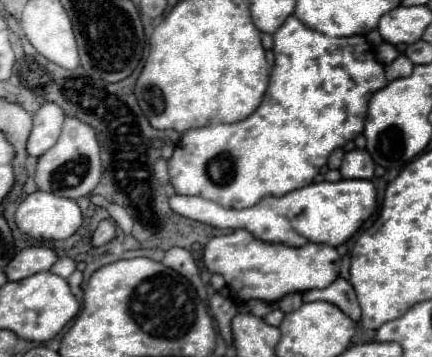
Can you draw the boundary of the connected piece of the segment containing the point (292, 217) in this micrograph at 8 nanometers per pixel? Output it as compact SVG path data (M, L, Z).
M341 179L338 182L308 184L280 198L266 196L258 206L246 210L226 210L200 196L172 196L170 208L190 220L210 224L220 230L244 228L262 242L300 248L308 242L340 246L344 244L377 209L377 192L371 180Z

